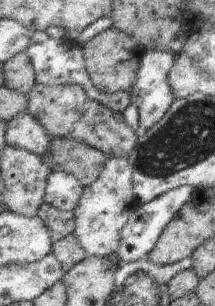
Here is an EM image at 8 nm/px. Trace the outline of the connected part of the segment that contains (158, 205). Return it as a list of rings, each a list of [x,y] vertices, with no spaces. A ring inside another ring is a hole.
[[[182,185],[165,192],[163,195],[158,196],[158,198],[155,198],[150,202],[138,205],[130,215],[130,218],[128,218],[128,224],[122,229],[120,248],[116,254],[119,257],[119,260],[122,263],[126,263],[146,258],[149,252],[156,246],[158,238],[160,238],[160,235],[164,228],[166,228],[168,222],[172,220],[172,216],[174,216],[184,204],[190,202],[194,190],[194,187]]]

